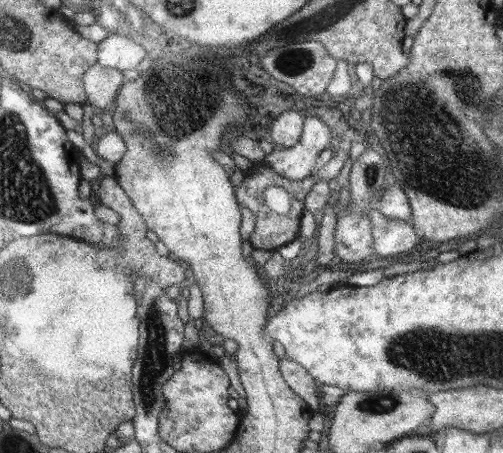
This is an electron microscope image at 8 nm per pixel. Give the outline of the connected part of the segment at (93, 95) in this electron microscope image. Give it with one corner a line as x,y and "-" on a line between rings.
95,62
93,67
83,73
83,86
86,93
86,103
91,104
95,109
113,109
114,100
125,79
119,71
105,68

